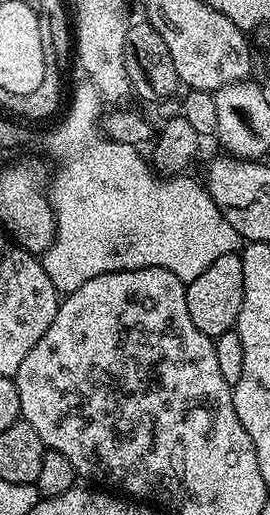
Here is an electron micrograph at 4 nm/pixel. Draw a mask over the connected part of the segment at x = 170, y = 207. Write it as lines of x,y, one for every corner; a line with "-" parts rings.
77,102
69,110
69,127
61,130
49,142
49,150
57,161
57,171
52,171
47,186
49,202
53,205
53,215
57,221
57,235
44,254
40,255
41,266
51,276
58,295
64,296
83,288
87,280
100,274
110,274
116,270
138,270
154,266
175,272
179,280
189,283
200,276
206,268
211,268
219,256
238,253
243,239
223,216
223,212
211,200
209,191
200,181
189,176
162,176
155,172
140,153
138,147
117,143
115,140
92,134
89,129
99,122
93,106
89,102

